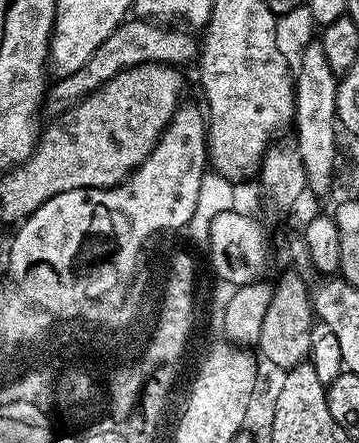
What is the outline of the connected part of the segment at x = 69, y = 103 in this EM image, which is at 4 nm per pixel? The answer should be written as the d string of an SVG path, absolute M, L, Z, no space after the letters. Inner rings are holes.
M127 19L92 51L92 59L88 63L72 71L72 75L57 78L47 88L46 99L42 102L41 112L47 113L47 118L53 119L67 113L76 103L80 103L92 91L99 89L108 79L120 75L120 71L136 67L140 63L160 63L175 67L186 67L186 64L197 62L200 41L193 37L191 30L186 27L175 27L170 23L159 23L153 19Z

